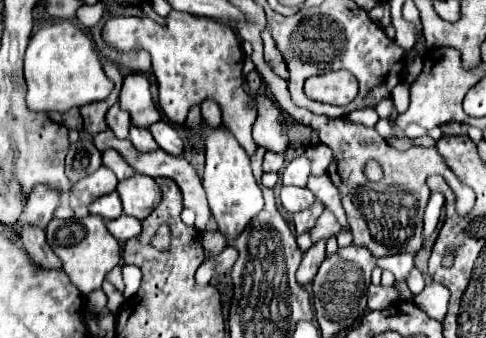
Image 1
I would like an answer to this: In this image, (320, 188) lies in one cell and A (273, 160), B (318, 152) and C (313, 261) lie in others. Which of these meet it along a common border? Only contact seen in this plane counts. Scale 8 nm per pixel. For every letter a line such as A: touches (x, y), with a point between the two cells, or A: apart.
A: apart
B: touches (319, 175)
C: apart

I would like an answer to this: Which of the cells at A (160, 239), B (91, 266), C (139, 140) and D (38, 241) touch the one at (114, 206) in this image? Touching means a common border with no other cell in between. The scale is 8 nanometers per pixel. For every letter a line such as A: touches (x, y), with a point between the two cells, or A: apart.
A: apart
B: touches (97, 215)
C: apart
D: apart

